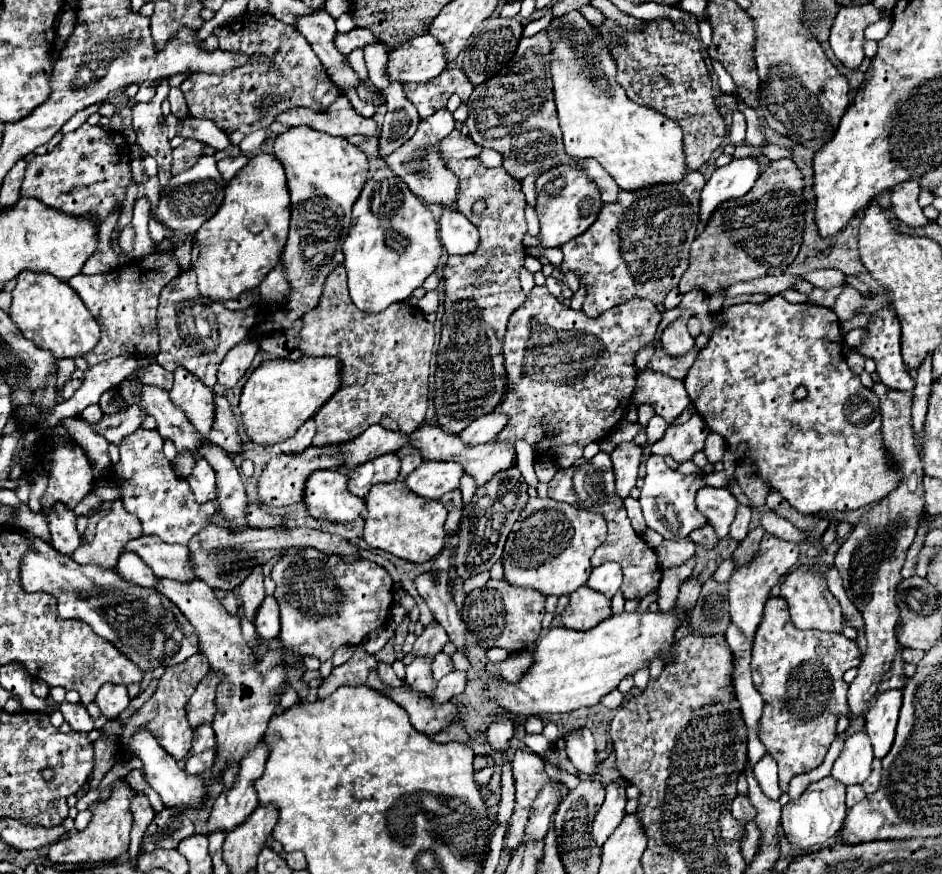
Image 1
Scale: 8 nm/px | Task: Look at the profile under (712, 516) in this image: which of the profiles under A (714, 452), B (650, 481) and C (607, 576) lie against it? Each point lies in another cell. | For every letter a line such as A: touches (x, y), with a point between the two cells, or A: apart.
A: apart
B: touches (696, 507)
C: apart

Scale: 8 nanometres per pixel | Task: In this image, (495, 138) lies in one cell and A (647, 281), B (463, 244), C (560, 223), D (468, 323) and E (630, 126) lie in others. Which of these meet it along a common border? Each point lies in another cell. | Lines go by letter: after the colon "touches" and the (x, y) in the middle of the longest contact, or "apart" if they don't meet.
A: touches (615, 200)
B: apart
C: touches (582, 172)
D: touches (509, 174)
E: touches (559, 124)

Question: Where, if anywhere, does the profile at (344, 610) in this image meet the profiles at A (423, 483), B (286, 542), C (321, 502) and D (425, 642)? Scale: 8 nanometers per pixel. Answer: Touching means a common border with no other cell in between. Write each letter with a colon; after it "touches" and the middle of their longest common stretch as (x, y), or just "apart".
A: apart
B: touches (321, 551)
C: apart
D: apart

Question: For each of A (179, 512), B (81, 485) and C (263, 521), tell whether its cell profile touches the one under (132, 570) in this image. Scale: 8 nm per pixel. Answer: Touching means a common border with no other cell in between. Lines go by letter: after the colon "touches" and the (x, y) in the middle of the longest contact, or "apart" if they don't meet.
A: apart
B: apart
C: apart

